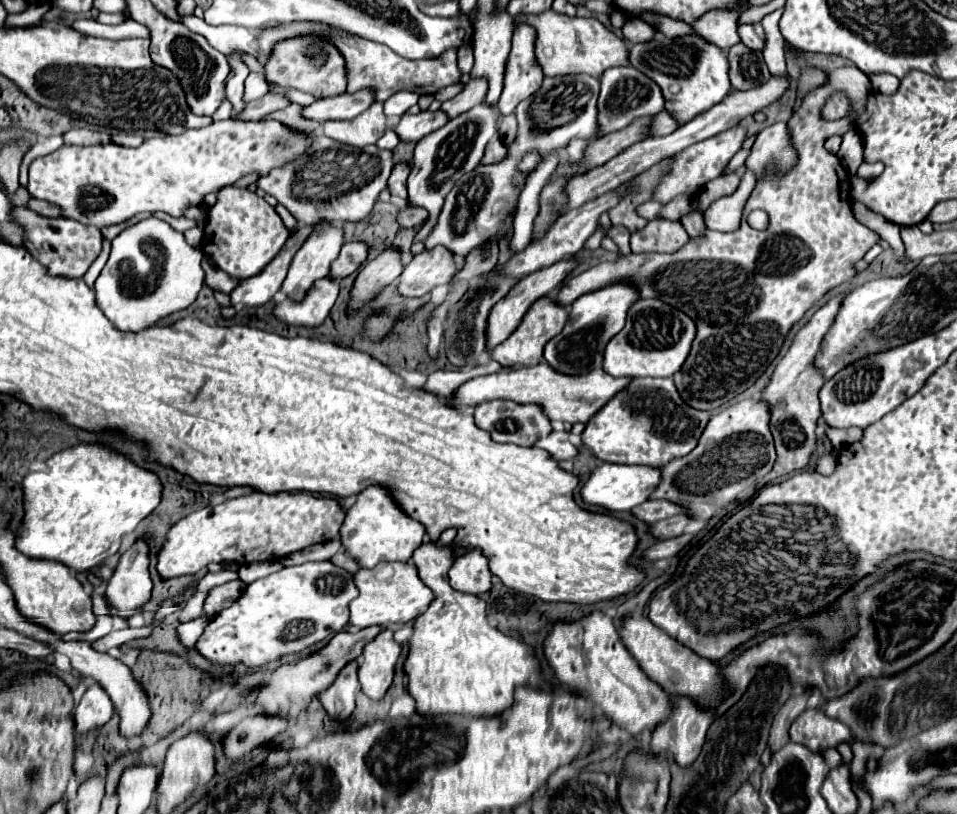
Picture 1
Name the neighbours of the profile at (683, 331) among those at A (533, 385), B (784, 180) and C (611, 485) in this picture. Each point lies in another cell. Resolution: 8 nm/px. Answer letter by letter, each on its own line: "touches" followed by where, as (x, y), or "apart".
A: touches (612, 375)
B: touches (686, 316)
C: apart

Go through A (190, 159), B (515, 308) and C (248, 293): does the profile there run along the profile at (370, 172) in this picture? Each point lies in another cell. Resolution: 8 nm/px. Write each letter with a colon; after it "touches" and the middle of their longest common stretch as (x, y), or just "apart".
A: touches (286, 162)
B: apart
C: touches (305, 225)

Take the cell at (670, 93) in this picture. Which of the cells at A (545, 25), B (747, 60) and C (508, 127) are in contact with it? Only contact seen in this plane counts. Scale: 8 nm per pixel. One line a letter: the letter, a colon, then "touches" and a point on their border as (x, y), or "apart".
A: touches (627, 54)
B: touches (728, 70)
C: apart

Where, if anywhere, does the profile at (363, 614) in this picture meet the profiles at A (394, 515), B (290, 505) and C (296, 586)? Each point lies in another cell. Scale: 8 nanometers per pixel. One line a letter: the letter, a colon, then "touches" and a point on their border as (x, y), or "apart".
A: touches (385, 561)
B: apart
C: touches (353, 598)

